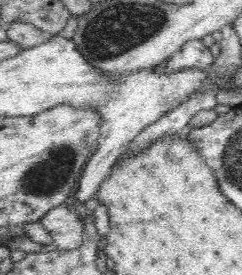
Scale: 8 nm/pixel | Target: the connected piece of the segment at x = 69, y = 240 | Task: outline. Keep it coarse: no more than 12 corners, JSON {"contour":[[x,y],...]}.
{"contour":[[68,204],[49,210],[40,223],[58,249],[81,246],[83,211]]}

